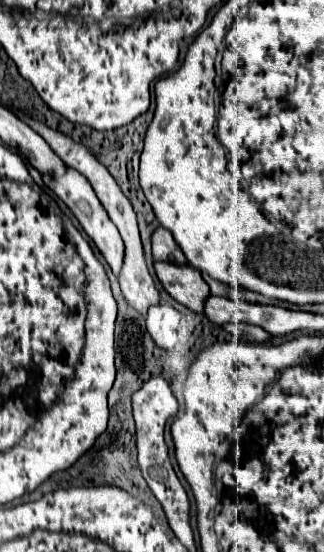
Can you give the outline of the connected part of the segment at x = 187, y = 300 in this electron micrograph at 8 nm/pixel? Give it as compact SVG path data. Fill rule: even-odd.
M154 261L156 275L162 287L188 309L202 313L204 299L210 295L208 283L202 279L200 271L190 265L174 265L166 261Z

